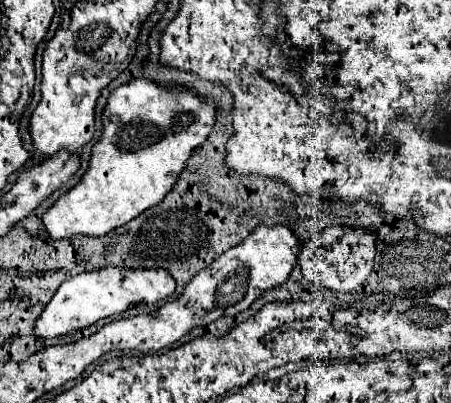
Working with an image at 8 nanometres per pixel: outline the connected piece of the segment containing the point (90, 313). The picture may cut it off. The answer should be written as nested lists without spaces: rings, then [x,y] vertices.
[[[102,268],[98,272],[84,272],[66,280],[56,296],[46,304],[34,326],[36,338],[64,336],[72,330],[86,328],[100,318],[120,314],[130,306],[154,304],[168,298],[174,292],[174,278],[166,270],[126,270],[126,268]]]

